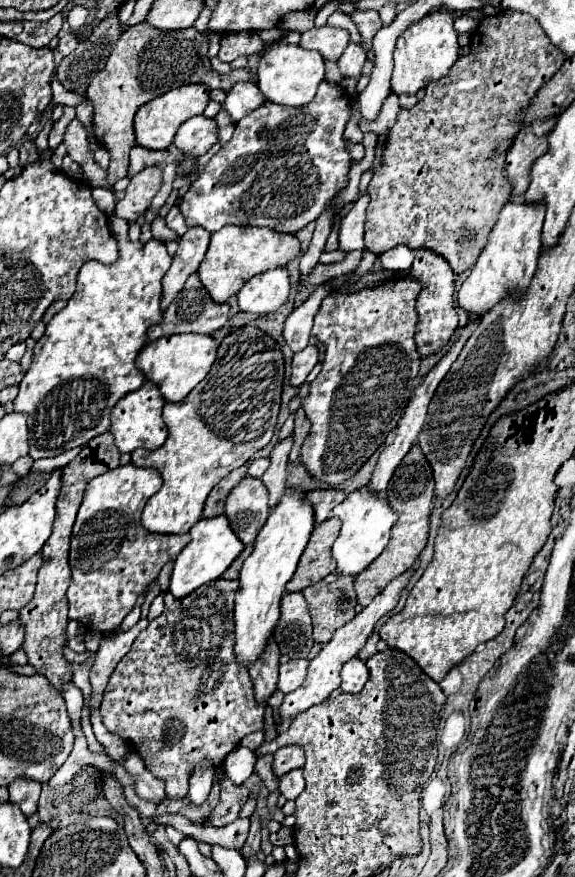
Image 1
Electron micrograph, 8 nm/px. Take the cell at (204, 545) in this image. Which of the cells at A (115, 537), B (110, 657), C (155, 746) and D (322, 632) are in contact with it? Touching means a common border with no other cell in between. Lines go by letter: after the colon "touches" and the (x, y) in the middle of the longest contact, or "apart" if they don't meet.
A: touches (184, 546)
B: apart
C: touches (192, 591)
D: apart

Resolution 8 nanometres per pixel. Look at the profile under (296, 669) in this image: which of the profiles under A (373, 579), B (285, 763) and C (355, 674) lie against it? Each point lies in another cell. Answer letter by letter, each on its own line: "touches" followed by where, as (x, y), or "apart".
A: apart
B: apart
C: apart

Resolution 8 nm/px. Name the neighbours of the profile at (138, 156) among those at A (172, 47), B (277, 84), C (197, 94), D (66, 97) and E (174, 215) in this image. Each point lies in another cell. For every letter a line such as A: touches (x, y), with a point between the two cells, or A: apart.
A: touches (129, 159)
B: apart
C: touches (150, 149)
D: apart
E: apart

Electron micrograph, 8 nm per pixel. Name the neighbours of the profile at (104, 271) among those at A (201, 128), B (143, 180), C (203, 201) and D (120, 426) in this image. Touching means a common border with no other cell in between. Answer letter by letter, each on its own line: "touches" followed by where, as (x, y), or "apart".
A: apart
B: touches (122, 218)
C: apart
D: touches (120, 400)

